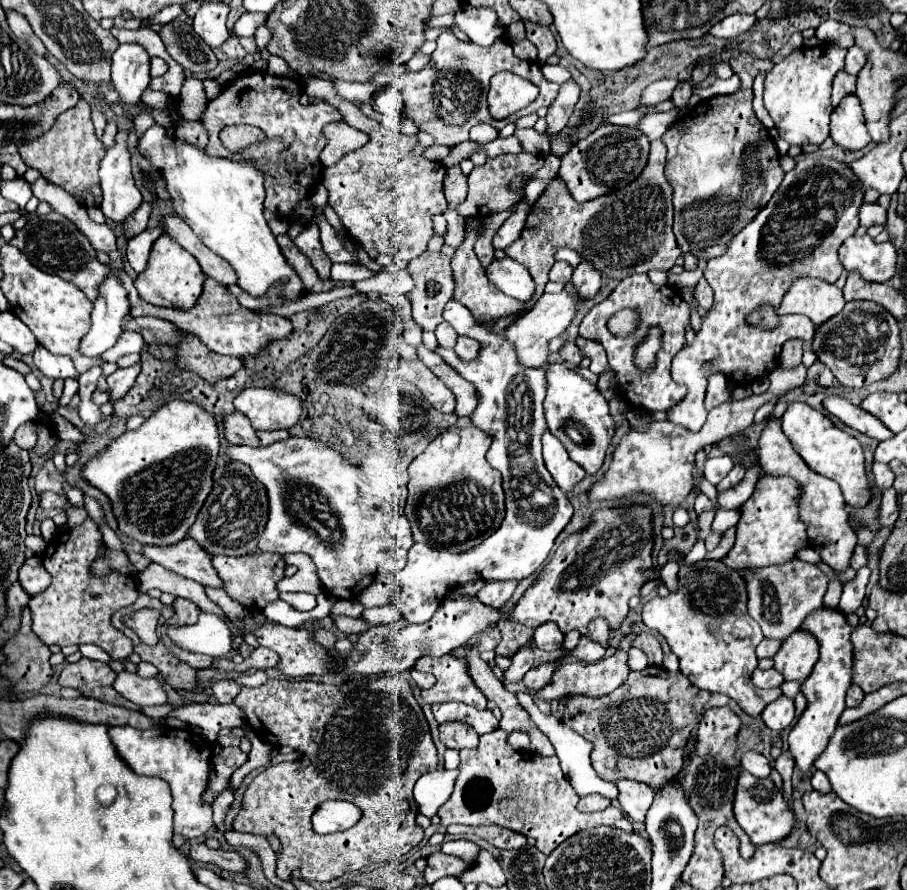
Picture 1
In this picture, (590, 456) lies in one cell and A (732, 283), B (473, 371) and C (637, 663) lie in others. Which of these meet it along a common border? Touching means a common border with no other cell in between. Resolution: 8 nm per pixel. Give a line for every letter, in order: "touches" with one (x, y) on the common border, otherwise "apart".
A: apart
B: touches (544, 398)
C: apart

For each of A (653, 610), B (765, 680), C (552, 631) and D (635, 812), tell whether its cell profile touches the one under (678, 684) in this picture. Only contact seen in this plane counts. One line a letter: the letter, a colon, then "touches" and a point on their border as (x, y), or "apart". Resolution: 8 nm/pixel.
A: touches (704, 688)
B: apart
C: apart
D: touches (638, 781)

